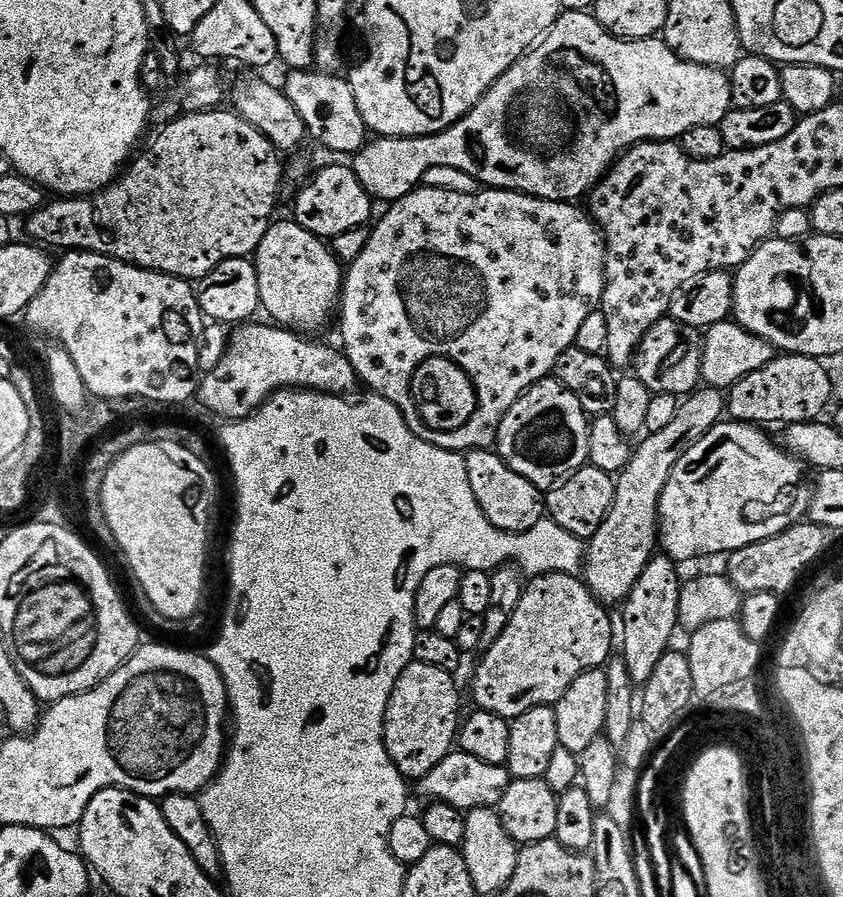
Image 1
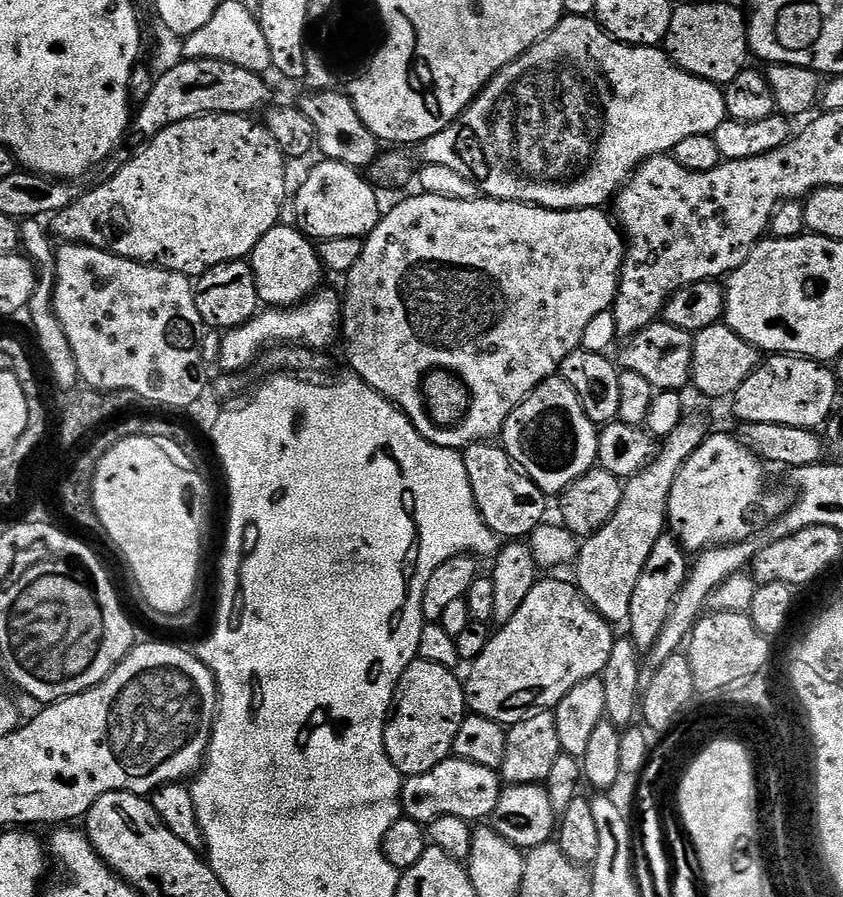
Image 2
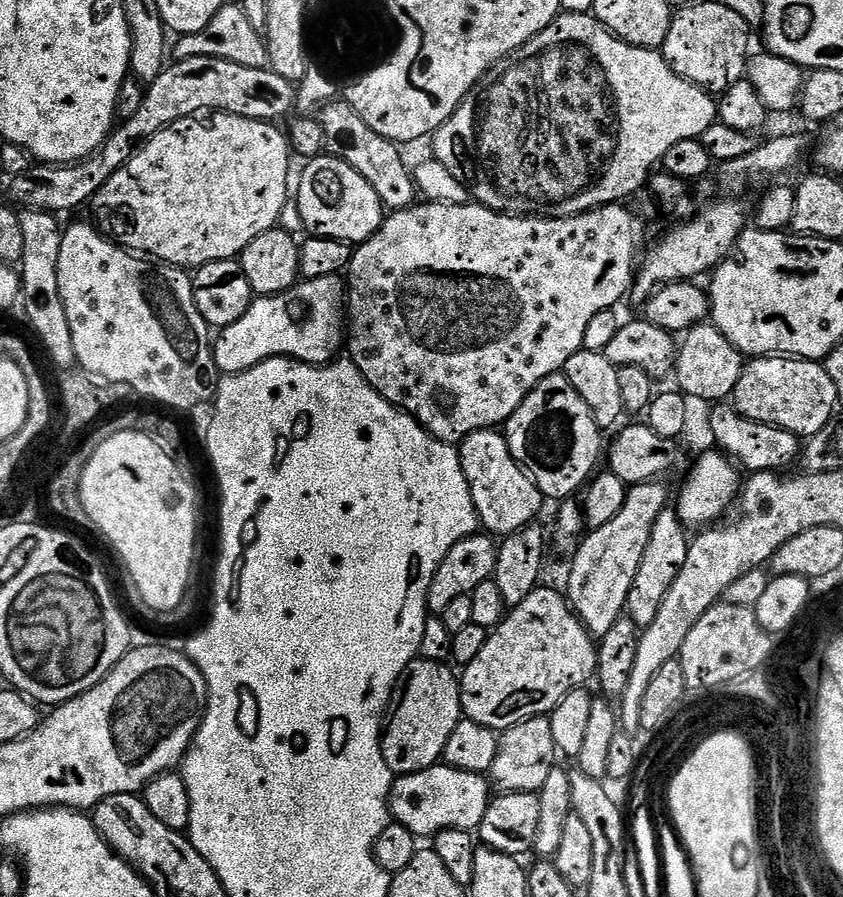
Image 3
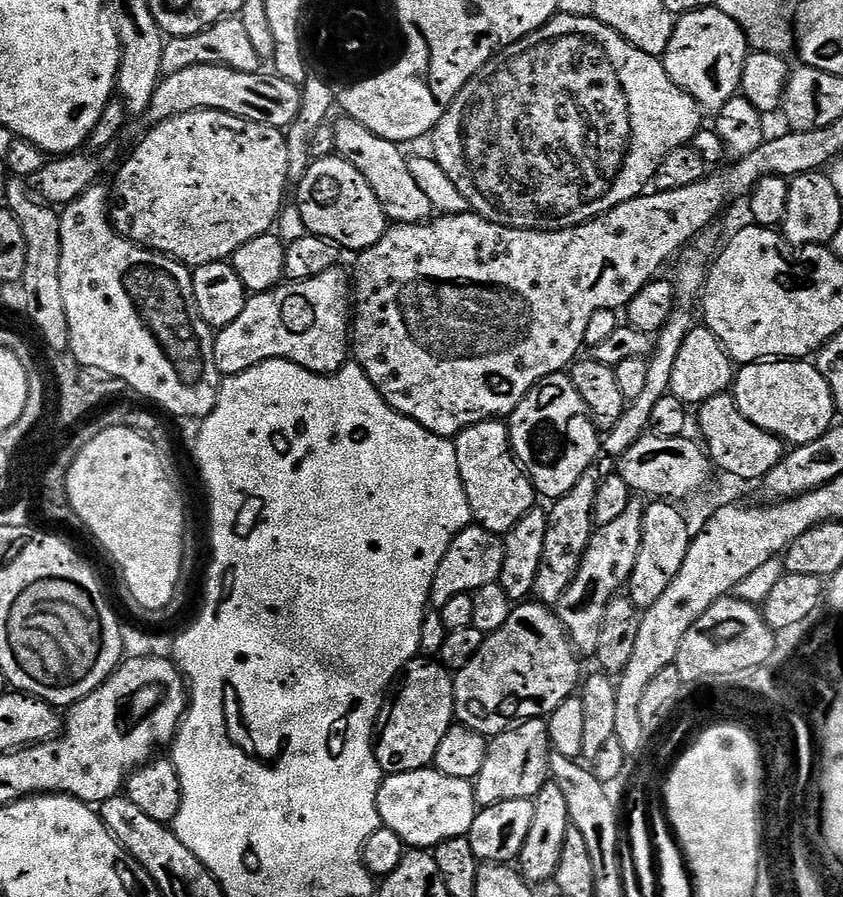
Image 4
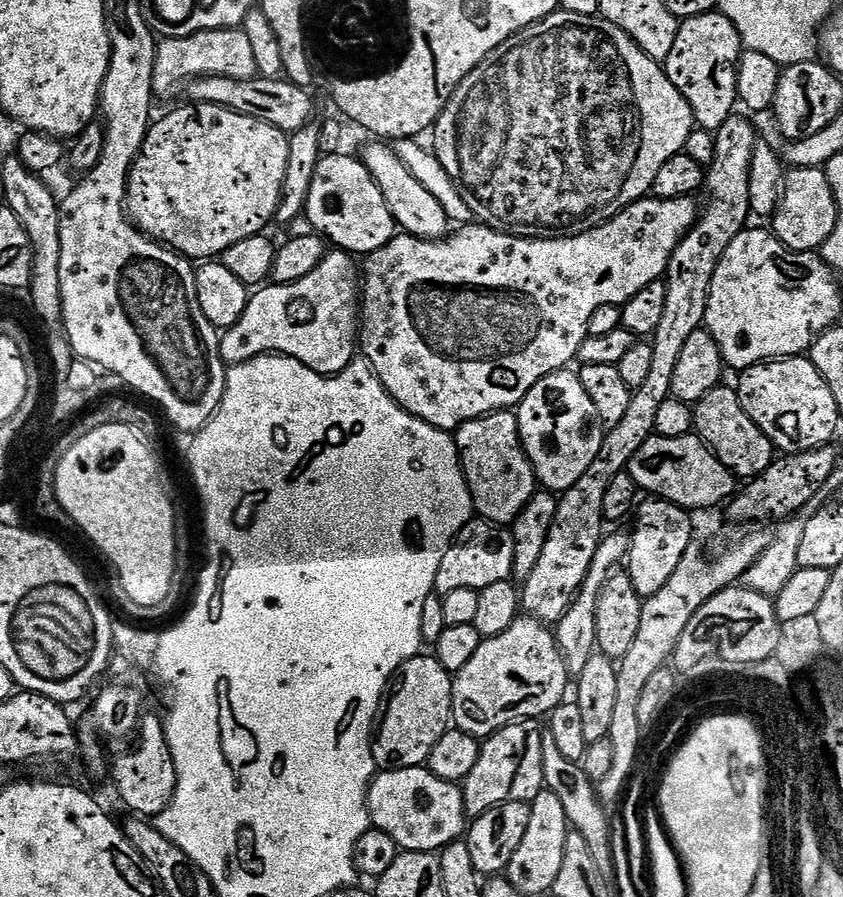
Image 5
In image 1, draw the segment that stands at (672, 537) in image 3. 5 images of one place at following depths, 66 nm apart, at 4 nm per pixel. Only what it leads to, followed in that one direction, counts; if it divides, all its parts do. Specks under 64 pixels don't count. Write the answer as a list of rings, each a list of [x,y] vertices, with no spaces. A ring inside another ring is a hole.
[[[657,554],[642,570],[640,577],[634,582],[628,599],[622,605],[624,611],[624,653],[622,659],[629,671],[632,683],[642,686],[654,674],[654,666],[658,666],[662,654],[673,647],[672,635],[678,632],[680,622],[680,589],[682,575],[677,561],[669,556]]]

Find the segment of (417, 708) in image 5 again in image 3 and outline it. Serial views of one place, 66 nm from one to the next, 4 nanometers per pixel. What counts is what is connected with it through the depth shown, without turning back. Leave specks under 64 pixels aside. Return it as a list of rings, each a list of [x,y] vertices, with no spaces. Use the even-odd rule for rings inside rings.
[[[419,658],[411,660],[392,687],[386,719],[380,734],[382,758],[393,774],[405,776],[441,763],[446,741],[462,719],[460,681],[448,664]]]

